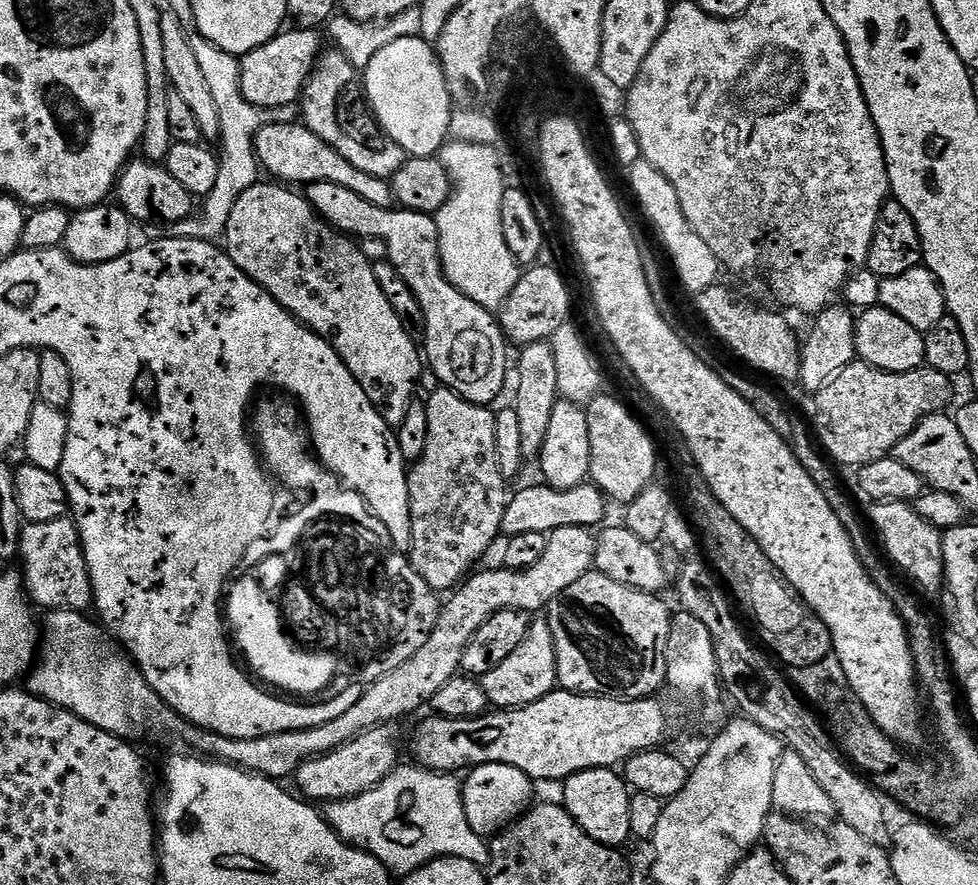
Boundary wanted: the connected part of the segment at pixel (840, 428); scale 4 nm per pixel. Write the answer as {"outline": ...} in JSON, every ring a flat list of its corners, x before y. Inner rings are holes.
{"outline":[[857,358,834,382,815,392,815,439,837,465,849,464,856,470,861,464,878,462,895,453,896,444,923,420,947,409,944,407,952,400,952,384,949,376,927,366,913,372,883,372]]}

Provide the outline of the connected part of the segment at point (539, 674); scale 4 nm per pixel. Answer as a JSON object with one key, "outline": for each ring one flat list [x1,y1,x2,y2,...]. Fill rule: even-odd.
{"outline":[[536,619,529,623,526,638,522,638,522,642,518,642,518,650,514,650,514,654,510,654,510,658,498,662,498,666,494,666,494,670,479,677,482,690,493,709,524,708,527,704,538,702,551,692,557,691,554,634,550,630,547,619]]}

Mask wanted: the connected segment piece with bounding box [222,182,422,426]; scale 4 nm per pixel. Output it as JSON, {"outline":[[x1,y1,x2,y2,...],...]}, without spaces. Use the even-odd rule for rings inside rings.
{"outline":[[257,182,257,184,246,190,246,193,242,194,238,198,238,202,234,204,234,209,230,212,230,219,222,237,224,251,228,253,228,257,234,262,234,266,238,266,238,270,242,270,253,282,258,286,262,286,262,290,269,292,299,324,309,328,314,334,318,334,325,340,336,351,338,358,342,358,346,370,350,370,350,374,354,374,358,386,362,386,362,390,366,390,366,398,370,398,370,402,376,407,378,414,382,414,384,421,390,426,399,426,402,418,406,416,406,410,414,403,415,396,412,395,417,395,418,392,422,352,418,344,407,336,406,330,402,328,402,323,398,320,398,315,394,312,394,307,390,306,389,299,383,294,382,288,375,278,373,261,368,260,366,254,363,253,361,245,355,239,349,238,345,233,335,230,331,225,320,219,303,195,298,196,294,193,297,191,276,182,264,183]]}

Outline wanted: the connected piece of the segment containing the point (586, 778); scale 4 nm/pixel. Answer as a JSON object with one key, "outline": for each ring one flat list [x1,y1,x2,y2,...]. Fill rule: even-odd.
{"outline":[[587,768,563,781,564,809,586,830,590,838,616,850,633,839,630,826,630,789,621,773,611,768]]}

